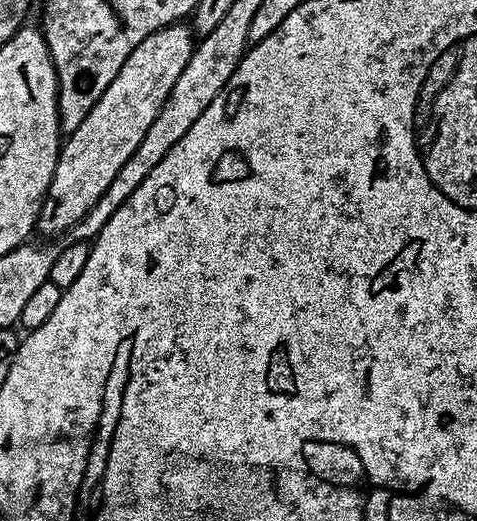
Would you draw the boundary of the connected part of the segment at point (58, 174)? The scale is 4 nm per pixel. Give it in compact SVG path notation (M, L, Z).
M185 23L168 25L165 29L155 31L127 55L127 63L119 67L119 75L111 79L111 87L103 91L99 103L91 107L87 119L75 127L73 133L64 138L63 144L57 155L55 175L49 184L45 202L41 204L41 215L37 219L37 229L45 233L61 233L72 230L77 222L84 219L89 211L99 202L100 197L107 191L111 181L119 174L119 169L131 158L132 153L143 141L148 127L159 115L164 101L171 95L171 89L179 75L183 75L183 67L187 67L187 59L191 59L195 44L194 34L190 26Z

